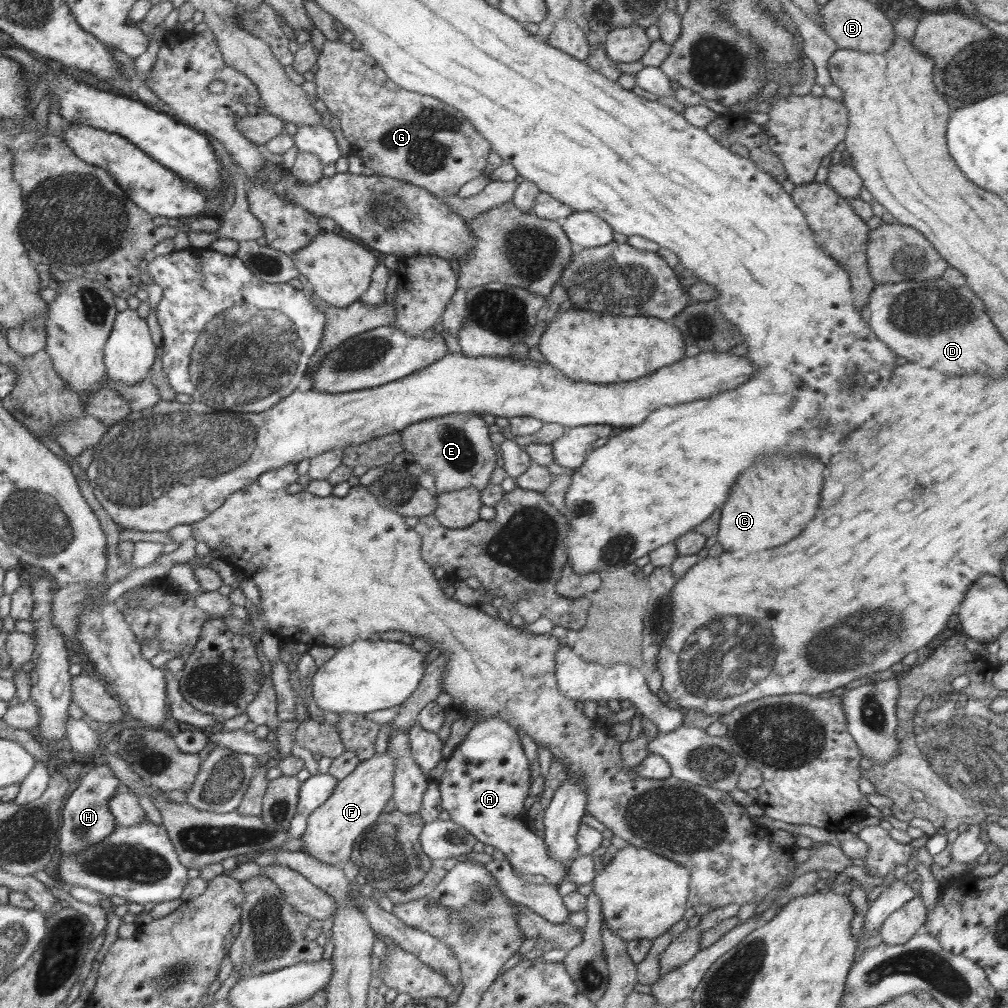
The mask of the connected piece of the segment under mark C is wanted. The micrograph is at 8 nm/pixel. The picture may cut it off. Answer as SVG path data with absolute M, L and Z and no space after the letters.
M774 456L768 458L754 468L746 470L734 482L730 500L722 508L720 528L718 528L718 542L726 552L762 552L774 548L778 544L786 544L802 534L820 502L820 492L824 486L824 466L816 458L810 456L796 456L792 460Z

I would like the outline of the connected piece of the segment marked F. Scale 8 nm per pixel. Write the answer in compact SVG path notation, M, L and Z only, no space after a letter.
M389 752L376 755L360 762L348 776L337 781L334 792L322 803L307 821L306 833L300 836L303 840L302 851L334 866L341 866L351 858L356 839L367 832L377 822L394 792L394 770L397 761Z

